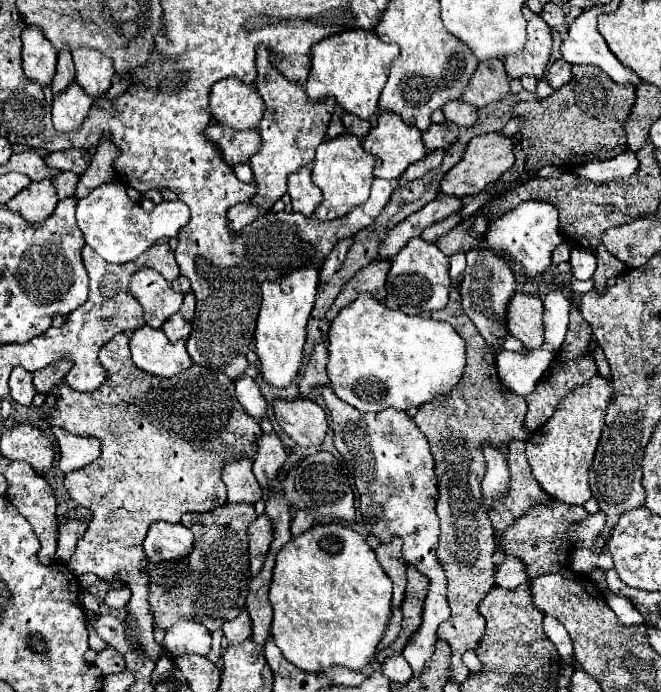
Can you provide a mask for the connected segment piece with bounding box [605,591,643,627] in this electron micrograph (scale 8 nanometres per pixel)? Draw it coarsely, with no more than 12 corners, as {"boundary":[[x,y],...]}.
{"boundary":[[605,593],[621,625],[629,627],[643,621],[629,599]]}

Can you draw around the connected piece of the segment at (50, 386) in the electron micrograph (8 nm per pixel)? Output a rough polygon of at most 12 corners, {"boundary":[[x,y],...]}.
{"boundary":[[59,359],[33,373],[35,391],[49,395],[71,371]]}

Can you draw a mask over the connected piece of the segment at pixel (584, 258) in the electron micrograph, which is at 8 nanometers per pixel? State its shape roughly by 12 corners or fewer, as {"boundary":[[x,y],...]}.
{"boundary":[[583,247],[571,249],[571,271],[579,281],[594,275],[597,259]]}

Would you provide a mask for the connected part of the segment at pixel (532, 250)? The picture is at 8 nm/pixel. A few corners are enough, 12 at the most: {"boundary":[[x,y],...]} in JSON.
{"boundary":[[545,201],[491,223],[489,249],[529,279],[551,265],[564,237]]}

